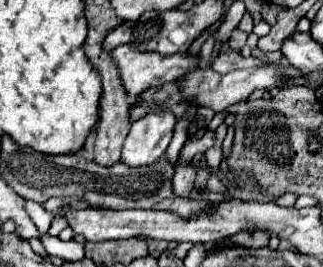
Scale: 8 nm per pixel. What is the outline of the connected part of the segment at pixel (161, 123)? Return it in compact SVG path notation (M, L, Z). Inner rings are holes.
M148 113L146 117L138 119L124 141L122 147L122 161L128 167L142 167L148 163L156 163L162 153L166 151L172 133L174 133L176 119L172 113Z

